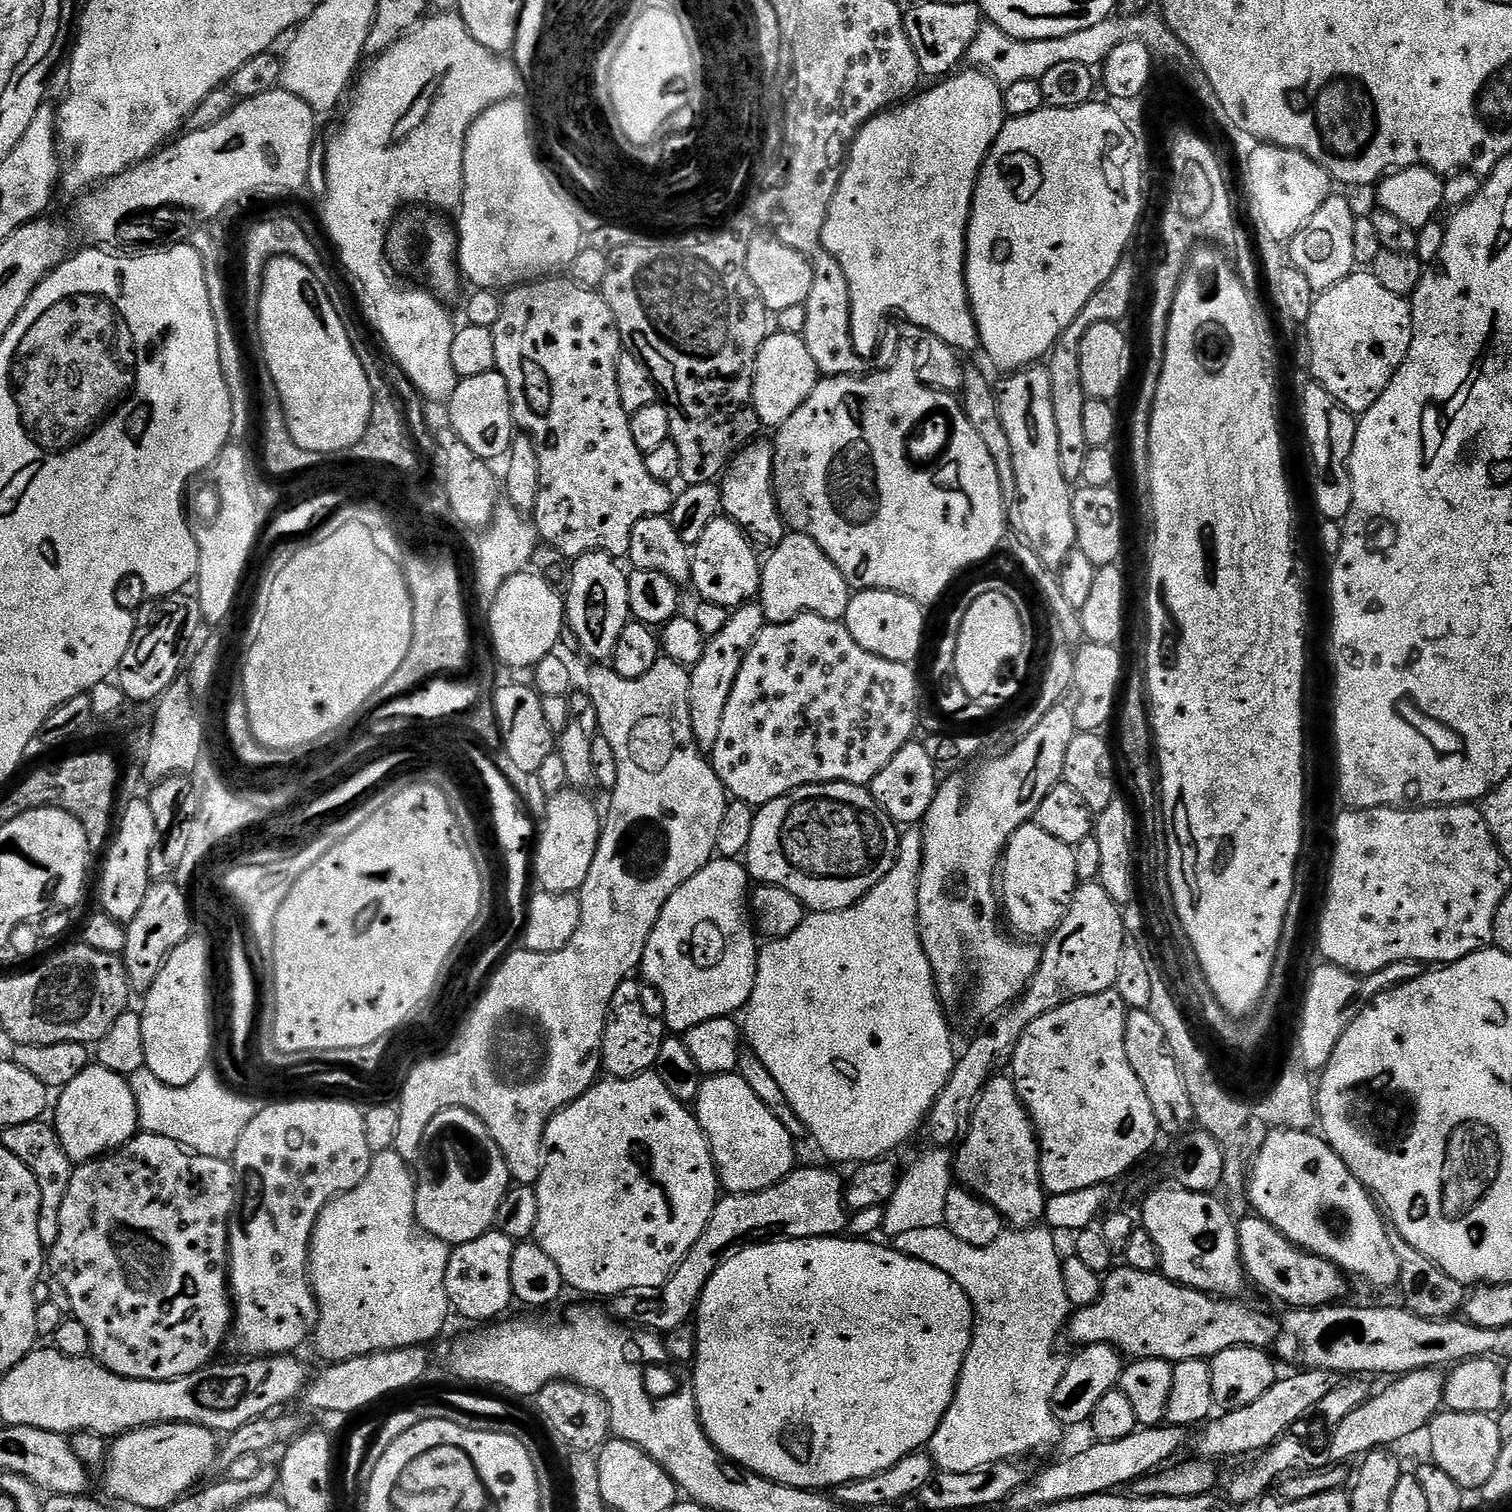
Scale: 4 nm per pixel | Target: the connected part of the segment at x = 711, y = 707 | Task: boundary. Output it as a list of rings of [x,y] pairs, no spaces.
[[[759,603],[741,604],[729,615],[726,627],[705,643],[699,662],[691,665],[690,722],[694,726],[696,744],[705,754],[711,753],[712,747],[718,742],[718,733],[722,731],[722,714],[726,714],[726,702],[730,702],[730,690],[734,690],[734,682],[738,682],[738,670],[742,670],[742,662],[765,623]]]

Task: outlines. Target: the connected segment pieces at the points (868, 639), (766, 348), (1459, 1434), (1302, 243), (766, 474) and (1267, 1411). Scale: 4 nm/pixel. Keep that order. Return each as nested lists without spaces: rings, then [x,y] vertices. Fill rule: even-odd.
[[[870,590],[856,592],[849,599],[842,622],[862,650],[870,650],[870,654],[878,654],[878,658],[886,658],[890,662],[915,665],[924,644],[924,612],[921,605],[902,594]]]
[[[773,331],[766,342],[758,350],[756,373],[752,383],[752,404],[761,425],[765,429],[775,430],[783,426],[786,418],[810,398],[818,383],[818,373],[814,366],[814,358],[810,358],[810,350],[806,350],[803,336]]]
[[[1441,1410],[1432,1417],[1432,1423],[1426,1429],[1427,1436],[1428,1444],[1432,1447],[1431,1459],[1439,1468],[1446,1470],[1446,1474],[1450,1474],[1458,1486],[1466,1490],[1480,1490],[1489,1481],[1502,1445],[1500,1421],[1495,1415]]]
[[[1329,195],[1322,206],[1318,206],[1318,214],[1310,218],[1305,228],[1287,245],[1287,259],[1302,274],[1306,274],[1310,286],[1317,294],[1333,288],[1342,278],[1352,275],[1357,267],[1354,258],[1354,222],[1357,213],[1352,213],[1352,204],[1344,196]]]
[[[757,438],[740,449],[735,458],[728,463],[718,487],[723,515],[739,524],[745,532],[753,537],[761,536],[762,539],[769,540],[769,545],[775,546],[785,536],[786,525],[780,516],[780,508],[776,504],[776,491],[772,489],[773,470],[773,441]]]
[[[1309,1368],[1296,1370],[1293,1376],[1277,1379],[1276,1383],[1258,1398],[1258,1402],[1250,1402],[1250,1406],[1242,1406],[1242,1410],[1234,1410],[1209,1419],[1199,1429],[1200,1437],[1196,1440],[1197,1457],[1209,1462],[1221,1462],[1227,1456],[1244,1456],[1247,1452],[1259,1454],[1271,1444],[1276,1443],[1281,1436],[1291,1433],[1292,1427],[1303,1416],[1308,1416],[1319,1409],[1322,1398],[1330,1394],[1330,1390],[1338,1387],[1337,1373]]]

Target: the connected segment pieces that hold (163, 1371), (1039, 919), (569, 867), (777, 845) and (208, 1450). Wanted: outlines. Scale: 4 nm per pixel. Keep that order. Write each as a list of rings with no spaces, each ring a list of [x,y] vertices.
[[[149,1132],[133,1136],[129,1144],[111,1154],[73,1167],[70,1190],[66,1190],[66,1202],[62,1202],[58,1242],[50,1249],[50,1272],[62,1282],[62,1290],[70,1294],[72,1316],[86,1326],[92,1343],[91,1355],[102,1367],[131,1380],[173,1380],[201,1372],[219,1357],[216,1355],[224,1339],[229,1339],[234,1328],[234,1301],[228,1283],[228,1223],[236,1210],[237,1195],[236,1170],[229,1161],[199,1156],[170,1138]]]
[[[1034,822],[1023,824],[1014,835],[1008,839],[1008,846],[1002,857],[1002,871],[998,876],[998,892],[1002,897],[1002,912],[1006,917],[1006,924],[1017,937],[1047,938],[1066,918],[1068,907],[1078,887],[1076,871],[1074,870],[1074,847],[1066,842],[1058,842],[1046,830],[1042,830]]]
[[[565,790],[556,796],[547,797],[548,805],[544,808],[544,829],[539,829],[538,839],[534,844],[534,880],[546,892],[579,893],[580,887],[586,882],[586,874],[590,874],[590,862],[594,862],[596,847],[600,841],[602,816],[587,800],[585,793],[580,790]]]
[[[811,784],[795,788],[782,798],[774,798],[774,802],[759,805],[754,830],[750,833],[746,867],[753,881],[788,890],[808,912],[837,912],[854,906],[871,888],[878,886],[886,874],[890,874],[900,838],[896,821],[878,806],[867,787]]]
[[[155,1424],[149,1428],[139,1428],[133,1432],[126,1432],[123,1436],[117,1436],[111,1441],[106,1467],[103,1469],[103,1471],[105,1470],[104,1488],[114,1499],[129,1500],[136,1508],[156,1508],[156,1510],[162,1510],[166,1506],[170,1506],[173,1502],[180,1499],[180,1497],[188,1495],[189,1492],[193,1491],[193,1489],[201,1483],[199,1480],[202,1479],[203,1476],[205,1479],[205,1477],[209,1475],[212,1463],[214,1462],[218,1451],[218,1441],[216,1442],[216,1440],[218,1440],[217,1433],[211,1432],[209,1428],[194,1426],[193,1424]]]

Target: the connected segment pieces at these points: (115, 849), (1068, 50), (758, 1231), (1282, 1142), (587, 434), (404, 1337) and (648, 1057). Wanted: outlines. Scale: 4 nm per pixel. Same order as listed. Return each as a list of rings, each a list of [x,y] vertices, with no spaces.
[[[135,799],[121,811],[118,816],[118,827],[106,848],[104,873],[100,876],[99,907],[110,918],[127,926],[134,914],[142,910],[146,894],[150,887],[150,854],[157,842],[154,814],[150,811],[147,799]]]
[[[1141,14],[1128,18],[1109,18],[1098,22],[1098,26],[1090,26],[1087,30],[1074,30],[1074,34],[1066,34],[1062,38],[1046,38],[1045,40],[1016,40],[1006,34],[998,26],[987,22],[981,23],[978,34],[970,46],[967,54],[973,65],[979,66],[987,72],[997,84],[1007,86],[1023,80],[1038,80],[1061,62],[1082,62],[1082,66],[1095,69],[1103,65],[1104,60],[1123,40],[1133,36],[1148,38],[1156,28],[1156,20],[1152,14]]]
[[[801,1166],[793,1167],[793,1170],[790,1175],[786,1178],[782,1178],[774,1186],[770,1186],[766,1190],[761,1192],[747,1192],[746,1194],[738,1194],[733,1196],[731,1194],[721,1195],[720,1199],[716,1201],[716,1209],[714,1214],[710,1218],[710,1222],[706,1226],[706,1230],[702,1230],[702,1238],[698,1238],[698,1242],[694,1242],[694,1246],[690,1246],[690,1254],[686,1254],[686,1258],[682,1258],[682,1262],[677,1268],[672,1271],[672,1277],[668,1280],[667,1284],[664,1285],[663,1289],[657,1291],[655,1294],[649,1295],[652,1296],[647,1300],[647,1295],[644,1294],[625,1294],[623,1296],[615,1297],[611,1301],[612,1308],[610,1307],[610,1312],[613,1317],[619,1323],[625,1326],[635,1326],[640,1330],[647,1330],[653,1334],[667,1334],[678,1330],[682,1325],[689,1323],[696,1315],[696,1308],[700,1304],[700,1299],[702,1298],[702,1290],[706,1290],[706,1282],[710,1282],[710,1278],[714,1278],[714,1270],[718,1270],[718,1266],[722,1266],[730,1258],[734,1258],[734,1254],[738,1254],[742,1250],[746,1250],[750,1246],[755,1244],[767,1244],[770,1240],[817,1240],[820,1236],[840,1236],[841,1233],[847,1229],[848,1221],[850,1219],[850,1209],[847,1204],[844,1203],[844,1193],[846,1191],[846,1180],[842,1175],[839,1176],[836,1171],[831,1167],[828,1168],[800,1168]]]
[[[1273,1130],[1269,1132],[1268,1136],[1262,1142],[1259,1152],[1251,1157],[1250,1171],[1246,1176],[1246,1200],[1251,1207],[1252,1204],[1256,1207],[1253,1208],[1255,1215],[1273,1224],[1291,1244],[1297,1245],[1317,1256],[1323,1256],[1325,1260],[1335,1264],[1341,1272],[1347,1274],[1349,1277],[1357,1276],[1358,1279],[1365,1280],[1372,1288],[1395,1289],[1399,1285],[1400,1263],[1398,1262],[1398,1254],[1394,1254],[1394,1246],[1388,1237],[1389,1225],[1386,1223],[1385,1217],[1378,1211],[1377,1201],[1373,1199],[1368,1189],[1362,1186],[1362,1182],[1358,1182],[1358,1178],[1354,1178],[1354,1174],[1350,1174],[1346,1162],[1342,1162],[1342,1158],[1338,1158],[1338,1154],[1334,1154],[1334,1150],[1325,1142],[1323,1135],[1313,1134],[1311,1131],[1290,1132],[1287,1130]]]
[[[545,278],[509,288],[502,296],[502,314],[491,328],[496,371],[506,378],[512,403],[512,423],[527,434],[538,450],[540,489],[534,523],[541,541],[561,557],[608,552],[627,557],[630,534],[642,518],[668,516],[674,503],[671,487],[650,478],[644,453],[634,446],[622,398],[618,398],[620,331],[606,298],[571,278]]]
[[[396,1151],[377,1152],[373,1155],[370,1174],[354,1190],[335,1196],[329,1204],[320,1211],[319,1218],[312,1231],[312,1246],[308,1249],[308,1279],[312,1281],[312,1292],[316,1295],[316,1304],[320,1308],[320,1317],[316,1320],[314,1344],[316,1352],[324,1362],[339,1362],[353,1360],[359,1356],[369,1356],[375,1352],[393,1352],[399,1348],[419,1348],[431,1345],[431,1340],[444,1328],[444,1323],[450,1317],[448,1295],[444,1289],[446,1282],[446,1266],[450,1255],[449,1245],[443,1244],[438,1238],[429,1236],[422,1231],[416,1222],[416,1185],[417,1177],[412,1177],[409,1161],[403,1160]]]
[[[623,980],[618,990],[614,990],[600,1047],[603,1071],[618,1080],[629,1080],[631,1076],[640,1076],[655,1069],[658,1050],[662,1050],[662,1042],[666,1039],[666,1025],[659,1015],[651,1016],[648,1013],[648,1008],[644,1005],[644,992],[640,989],[641,981],[637,980]]]

